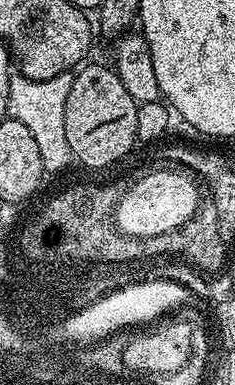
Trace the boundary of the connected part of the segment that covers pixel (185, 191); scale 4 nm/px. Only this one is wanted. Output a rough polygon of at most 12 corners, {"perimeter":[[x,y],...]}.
{"perimeter":[[153,170],[117,209],[127,237],[172,233],[197,209],[188,173]]}

